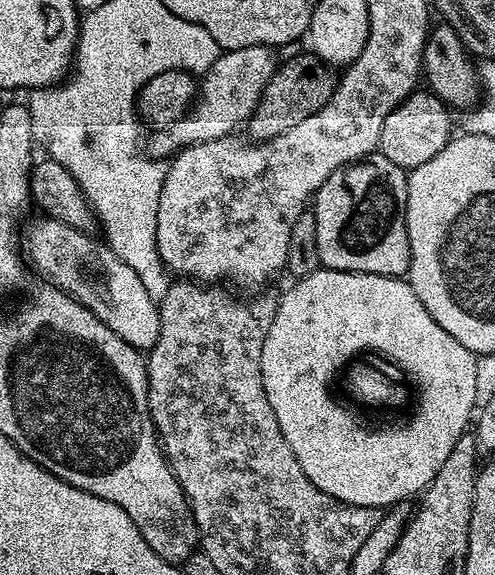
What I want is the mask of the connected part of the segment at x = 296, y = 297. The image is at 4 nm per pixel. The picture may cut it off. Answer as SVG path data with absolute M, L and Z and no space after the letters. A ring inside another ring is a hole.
M321 266L317 272L314 274L310 274L309 276L299 277L295 281L296 284L292 289L289 290L288 293L283 297L282 295L279 297L276 313L274 314L274 322L270 322L270 330L266 334L266 342L262 342L262 366L260 367L260 373L262 374L262 386L266 390L266 398L270 398L270 406L274 410L274 418L278 418L278 426L282 430L282 434L286 438L286 442L290 442L290 450L294 450L294 458L298 458L298 466L302 466L302 470L306 470L306 478L310 478L310 482L314 482L314 486L318 486L318 490L322 490L326 494L330 494L334 498L338 498L344 504L353 504L354 506L366 506L367 508L378 508L381 510L387 510L392 507L393 504L398 504L401 502L408 502L414 498L419 497L421 493L428 487L431 483L432 479L435 478L435 475L438 474L439 470L442 469L442 464L449 457L450 452L454 448L454 444L458 442L462 436L469 431L470 421L474 416L474 409L477 407L476 404L476 360L477 357L470 350L466 350L466 346L462 346L462 342L458 342L458 338L454 338L450 334L446 334L446 330L442 330L442 326L438 326L438 322L434 322L434 318L430 314L430 310L426 310L426 306L422 306L422 302L418 298L418 294L414 294L414 290L412 289L412 285L408 283L407 279L397 278L395 276L379 276L378 274L370 274L369 272L339 272L338 270L334 270L333 268L326 268ZM361 354L379 354L385 356L388 360L393 360L394 363L397 364L399 368L404 371L405 376L408 377L409 381L414 385L415 391L418 395L414 400L414 407L411 409L412 417L409 418L405 424L388 424L385 428L372 428L368 429L366 425L363 424L362 421L359 420L358 417L355 416L354 413L351 412L348 408L343 408L342 405L339 404L338 401L332 397L332 379L336 376L336 371L343 369L345 365L349 363L353 358L359 357Z

